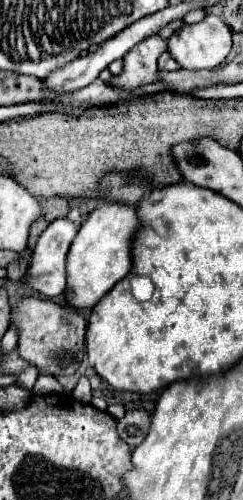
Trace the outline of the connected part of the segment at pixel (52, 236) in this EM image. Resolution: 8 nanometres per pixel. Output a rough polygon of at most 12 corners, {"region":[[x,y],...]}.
{"region":[[68,218],[42,232],[28,284],[50,298],[66,290],[66,254],[78,228]]}

